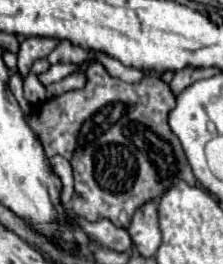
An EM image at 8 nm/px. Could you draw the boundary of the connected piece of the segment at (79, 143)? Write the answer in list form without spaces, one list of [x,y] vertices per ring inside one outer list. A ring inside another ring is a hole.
[[[94,63],[86,71],[86,87],[42,101],[34,107],[28,123],[32,125],[36,137],[40,137],[46,157],[68,157],[76,175],[76,195],[72,199],[74,211],[88,221],[110,219],[116,227],[128,227],[128,221],[138,205],[162,195],[176,181],[182,179],[188,185],[196,185],[196,177],[190,175],[190,165],[186,161],[182,145],[168,125],[168,113],[174,107],[176,99],[170,87],[158,79],[158,75],[148,75],[140,83],[130,85],[116,77],[110,77],[100,63]],[[122,97],[124,111],[112,111],[114,103],[122,101]],[[96,115],[100,115],[100,127],[86,127],[86,123],[90,123]]]

